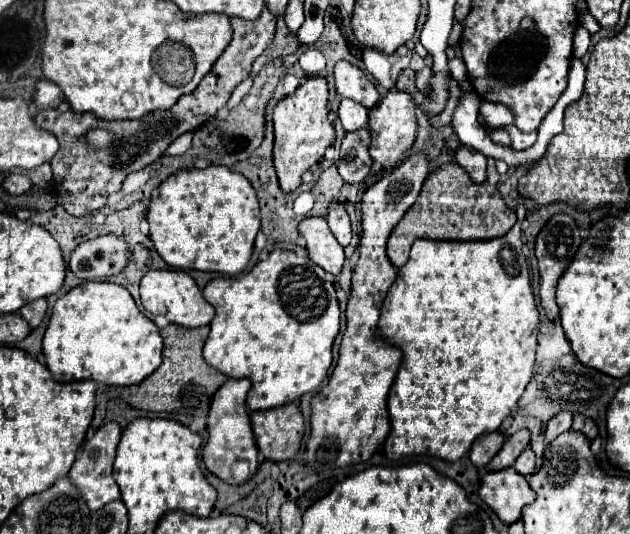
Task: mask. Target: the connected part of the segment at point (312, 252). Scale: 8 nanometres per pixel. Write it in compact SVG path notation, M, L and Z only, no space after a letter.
M307 217L299 223L299 233L307 239L307 255L313 263L331 275L343 267L343 247L333 237L325 217Z

